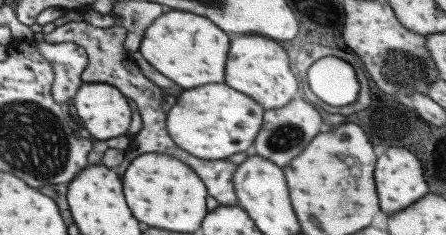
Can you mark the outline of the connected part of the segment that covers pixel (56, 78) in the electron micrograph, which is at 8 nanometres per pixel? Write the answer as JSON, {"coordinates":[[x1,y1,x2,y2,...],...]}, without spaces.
{"coordinates":[[33,42,39,54,50,64,53,73,51,96,59,104,72,99,81,84,81,73,87,66,85,49,72,42]]}

